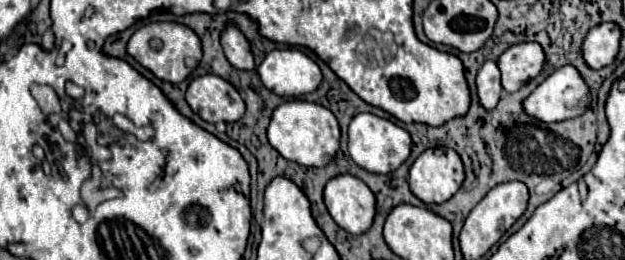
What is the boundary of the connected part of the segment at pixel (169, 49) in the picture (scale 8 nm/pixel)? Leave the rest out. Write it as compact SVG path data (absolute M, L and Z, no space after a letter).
M154 22L138 28L132 34L132 38L128 40L128 54L144 68L148 68L156 78L178 84L184 78L188 78L188 74L200 62L202 46L198 36L190 28L176 22Z

